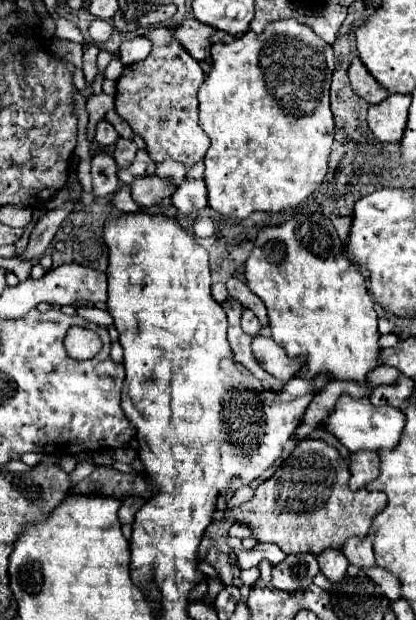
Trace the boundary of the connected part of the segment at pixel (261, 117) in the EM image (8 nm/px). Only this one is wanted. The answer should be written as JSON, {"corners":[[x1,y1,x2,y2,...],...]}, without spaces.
{"corners":[[276,20,264,28,262,34,256,34,252,30,244,32,230,44,214,44,210,50,212,56,212,68,206,74,200,90,198,90,198,100,200,100,200,128,208,134,210,138,210,148,204,156,206,172,204,180,208,186,208,204,224,214,232,216,236,220,242,220,250,216,252,212,280,212,284,208,296,208,300,202,304,202,324,180,328,172,328,156,332,150,332,140,334,140,334,118,328,102,328,90,330,90,330,80,334,72,334,52,332,46,326,44,320,36,312,32,312,28,300,24,298,20]]}

